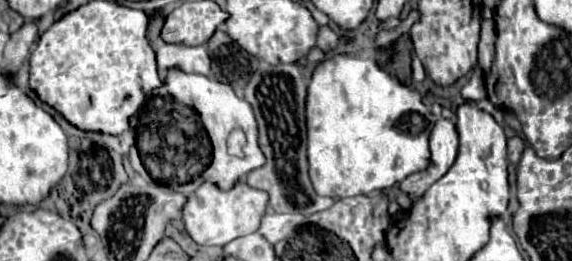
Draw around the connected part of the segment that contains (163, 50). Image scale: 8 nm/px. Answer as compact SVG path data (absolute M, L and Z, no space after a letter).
M160 44L156 50L158 74L164 78L168 68L180 68L184 72L210 74L210 58L204 46L184 46L184 44Z

